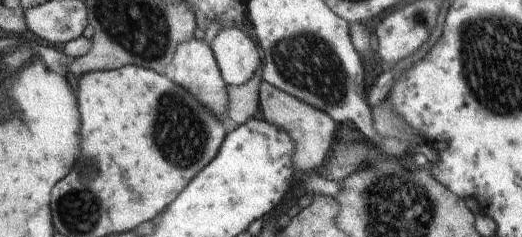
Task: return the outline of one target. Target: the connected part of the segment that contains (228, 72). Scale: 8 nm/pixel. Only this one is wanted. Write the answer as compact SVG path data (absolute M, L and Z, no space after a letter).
M239 28L221 29L211 49L228 86L242 86L250 82L263 64L255 43Z

